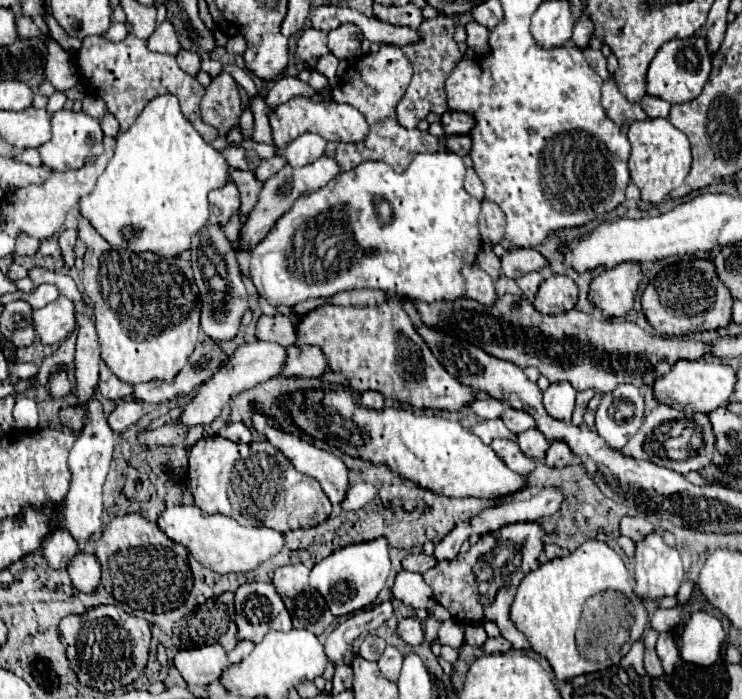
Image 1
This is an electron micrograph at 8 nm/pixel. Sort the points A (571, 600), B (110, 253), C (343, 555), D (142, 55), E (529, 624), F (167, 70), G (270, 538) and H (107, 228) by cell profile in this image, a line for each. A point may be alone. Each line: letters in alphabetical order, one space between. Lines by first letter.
A E
B
C
D F
G
H

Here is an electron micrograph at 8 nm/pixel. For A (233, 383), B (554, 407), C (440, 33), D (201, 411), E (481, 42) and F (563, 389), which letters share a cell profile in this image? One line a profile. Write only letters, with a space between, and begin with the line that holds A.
A D
B F
C
E

